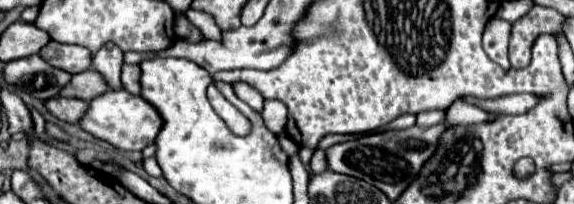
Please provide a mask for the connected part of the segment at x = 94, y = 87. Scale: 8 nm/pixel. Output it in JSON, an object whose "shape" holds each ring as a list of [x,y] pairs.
{"shape":[[[88,69],[88,71],[72,75],[70,85],[64,85],[60,97],[74,97],[74,99],[82,99],[82,101],[92,101],[94,97],[102,95],[104,91],[108,91],[108,85],[100,77],[100,73],[96,73],[94,69]]]}

